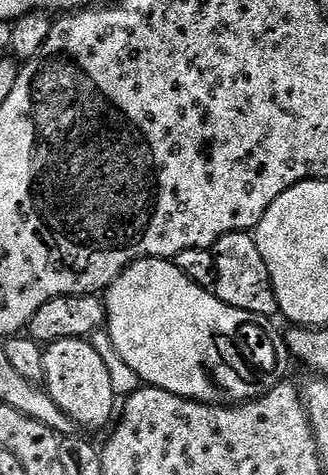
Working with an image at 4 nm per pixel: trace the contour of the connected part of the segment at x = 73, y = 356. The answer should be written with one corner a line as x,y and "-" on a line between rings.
58,339
44,349
44,380
50,399
58,403
58,407
72,421
73,426
84,429
100,429
103,425
111,426
118,413
118,398
114,391
114,383
110,383
110,371
106,371
106,363
102,363
102,355
94,351
91,340

